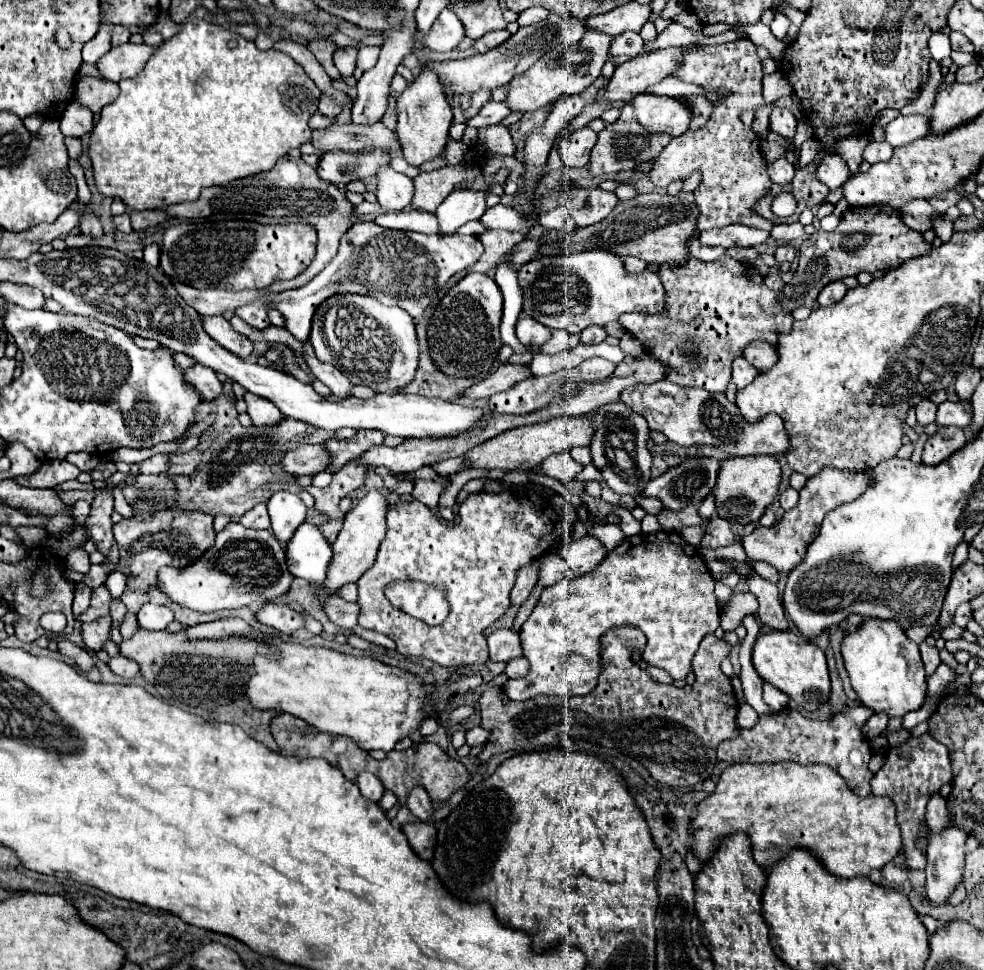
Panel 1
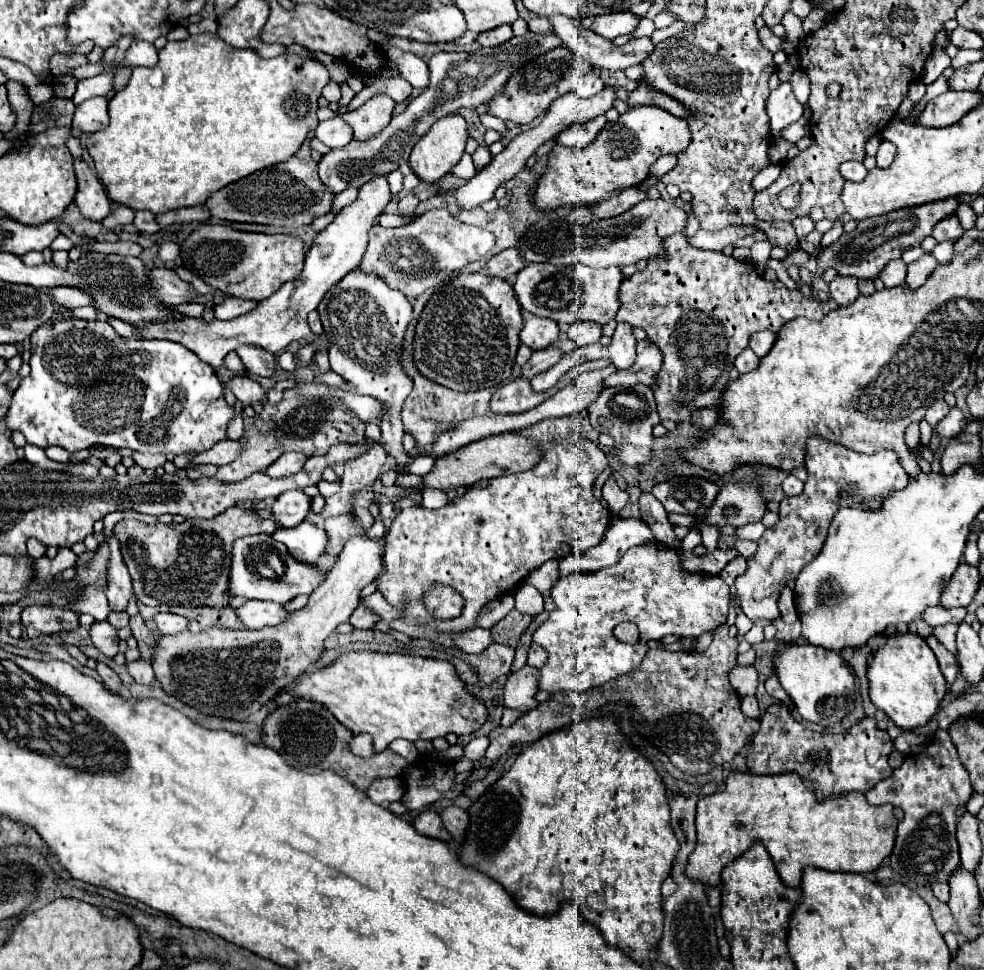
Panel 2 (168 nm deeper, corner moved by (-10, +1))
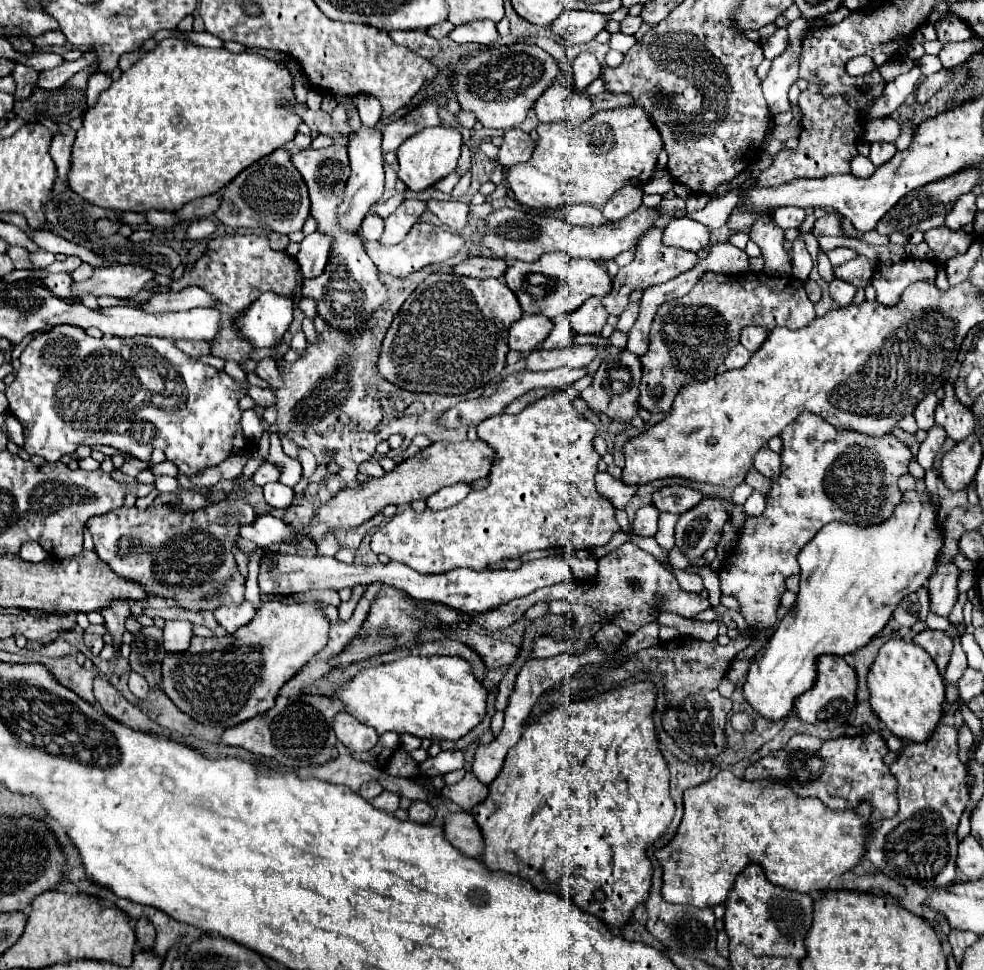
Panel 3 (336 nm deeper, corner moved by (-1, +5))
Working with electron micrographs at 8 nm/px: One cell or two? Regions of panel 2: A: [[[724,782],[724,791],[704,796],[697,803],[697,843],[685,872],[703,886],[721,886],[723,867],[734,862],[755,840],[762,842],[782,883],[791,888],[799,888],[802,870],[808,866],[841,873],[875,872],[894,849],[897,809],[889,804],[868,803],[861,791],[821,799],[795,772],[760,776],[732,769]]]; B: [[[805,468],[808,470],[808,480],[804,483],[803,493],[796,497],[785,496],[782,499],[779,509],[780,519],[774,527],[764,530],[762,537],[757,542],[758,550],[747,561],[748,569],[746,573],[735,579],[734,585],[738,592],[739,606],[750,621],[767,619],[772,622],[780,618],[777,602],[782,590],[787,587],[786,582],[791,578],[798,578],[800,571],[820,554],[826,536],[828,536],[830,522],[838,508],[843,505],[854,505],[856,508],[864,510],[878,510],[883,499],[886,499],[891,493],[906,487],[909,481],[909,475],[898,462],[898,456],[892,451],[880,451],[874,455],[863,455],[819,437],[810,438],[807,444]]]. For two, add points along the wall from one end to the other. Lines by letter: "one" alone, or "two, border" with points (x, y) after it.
A: one
B: one

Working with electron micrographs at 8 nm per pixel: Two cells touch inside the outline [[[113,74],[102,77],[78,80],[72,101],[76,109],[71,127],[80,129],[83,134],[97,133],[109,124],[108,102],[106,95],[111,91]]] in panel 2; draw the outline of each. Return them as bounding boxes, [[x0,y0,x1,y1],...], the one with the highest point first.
[[72,74,113,106],[71,97,109,134]]

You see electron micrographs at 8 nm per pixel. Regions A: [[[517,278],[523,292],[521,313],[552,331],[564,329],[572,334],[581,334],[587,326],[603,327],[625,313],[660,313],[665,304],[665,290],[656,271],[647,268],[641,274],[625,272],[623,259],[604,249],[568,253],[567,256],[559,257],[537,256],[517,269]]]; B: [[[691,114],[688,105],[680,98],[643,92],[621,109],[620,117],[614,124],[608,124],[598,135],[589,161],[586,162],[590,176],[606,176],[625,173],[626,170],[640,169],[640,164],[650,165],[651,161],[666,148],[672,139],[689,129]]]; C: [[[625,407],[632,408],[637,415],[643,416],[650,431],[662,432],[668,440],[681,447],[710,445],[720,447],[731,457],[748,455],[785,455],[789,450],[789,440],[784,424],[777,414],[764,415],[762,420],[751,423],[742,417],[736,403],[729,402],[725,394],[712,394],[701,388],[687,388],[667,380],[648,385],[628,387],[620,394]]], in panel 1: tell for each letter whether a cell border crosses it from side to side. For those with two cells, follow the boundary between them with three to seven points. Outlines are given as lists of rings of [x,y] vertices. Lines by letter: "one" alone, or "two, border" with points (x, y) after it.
A: one
B: one
C: one

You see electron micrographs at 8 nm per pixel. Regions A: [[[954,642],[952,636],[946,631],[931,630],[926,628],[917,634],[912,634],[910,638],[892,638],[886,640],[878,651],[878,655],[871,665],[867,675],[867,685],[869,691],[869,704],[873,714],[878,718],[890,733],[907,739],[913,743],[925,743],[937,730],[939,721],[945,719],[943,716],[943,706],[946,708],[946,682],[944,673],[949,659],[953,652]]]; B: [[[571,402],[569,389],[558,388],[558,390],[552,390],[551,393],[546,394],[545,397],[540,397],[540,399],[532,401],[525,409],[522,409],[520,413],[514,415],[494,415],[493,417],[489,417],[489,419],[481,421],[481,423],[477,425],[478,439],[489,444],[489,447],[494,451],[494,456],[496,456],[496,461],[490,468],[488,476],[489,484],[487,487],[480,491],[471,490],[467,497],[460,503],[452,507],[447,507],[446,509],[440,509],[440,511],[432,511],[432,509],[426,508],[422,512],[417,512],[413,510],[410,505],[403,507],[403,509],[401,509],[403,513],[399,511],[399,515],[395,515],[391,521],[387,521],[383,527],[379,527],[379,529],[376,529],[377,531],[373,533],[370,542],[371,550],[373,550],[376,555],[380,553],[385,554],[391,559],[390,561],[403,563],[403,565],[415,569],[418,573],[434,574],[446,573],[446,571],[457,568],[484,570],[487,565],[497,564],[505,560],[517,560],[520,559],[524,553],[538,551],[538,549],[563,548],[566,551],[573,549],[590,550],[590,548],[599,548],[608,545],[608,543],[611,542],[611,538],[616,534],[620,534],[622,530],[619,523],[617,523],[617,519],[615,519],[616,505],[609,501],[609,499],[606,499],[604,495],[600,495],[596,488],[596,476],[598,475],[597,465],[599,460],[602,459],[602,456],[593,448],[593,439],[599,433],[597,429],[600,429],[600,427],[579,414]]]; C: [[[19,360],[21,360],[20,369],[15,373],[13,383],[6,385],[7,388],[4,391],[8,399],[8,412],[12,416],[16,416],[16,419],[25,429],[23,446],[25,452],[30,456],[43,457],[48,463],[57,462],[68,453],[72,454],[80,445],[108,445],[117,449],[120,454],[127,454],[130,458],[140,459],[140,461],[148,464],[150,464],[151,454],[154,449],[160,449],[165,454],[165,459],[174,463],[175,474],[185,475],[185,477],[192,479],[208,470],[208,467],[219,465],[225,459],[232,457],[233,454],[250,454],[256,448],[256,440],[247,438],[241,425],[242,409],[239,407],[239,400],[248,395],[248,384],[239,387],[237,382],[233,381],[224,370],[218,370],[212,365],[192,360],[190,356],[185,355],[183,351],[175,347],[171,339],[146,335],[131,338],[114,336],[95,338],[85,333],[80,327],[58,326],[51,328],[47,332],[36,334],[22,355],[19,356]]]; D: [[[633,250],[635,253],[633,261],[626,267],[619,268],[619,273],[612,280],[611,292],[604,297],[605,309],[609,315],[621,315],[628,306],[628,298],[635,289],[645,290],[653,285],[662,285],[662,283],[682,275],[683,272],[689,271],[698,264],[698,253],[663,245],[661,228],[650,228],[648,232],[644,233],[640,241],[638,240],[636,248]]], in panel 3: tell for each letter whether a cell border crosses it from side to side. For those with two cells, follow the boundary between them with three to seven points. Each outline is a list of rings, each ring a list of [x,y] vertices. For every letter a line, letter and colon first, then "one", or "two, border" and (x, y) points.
A: two, border (910, 638), (928, 654), (938, 672), (943, 676)
B: one
C: one
D: one

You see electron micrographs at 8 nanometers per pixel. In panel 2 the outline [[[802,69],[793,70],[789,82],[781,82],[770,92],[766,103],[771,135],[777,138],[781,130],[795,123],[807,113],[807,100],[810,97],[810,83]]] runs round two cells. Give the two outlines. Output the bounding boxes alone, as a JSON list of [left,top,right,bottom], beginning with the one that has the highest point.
[[789,69,810,106],[766,82,807,138]]

